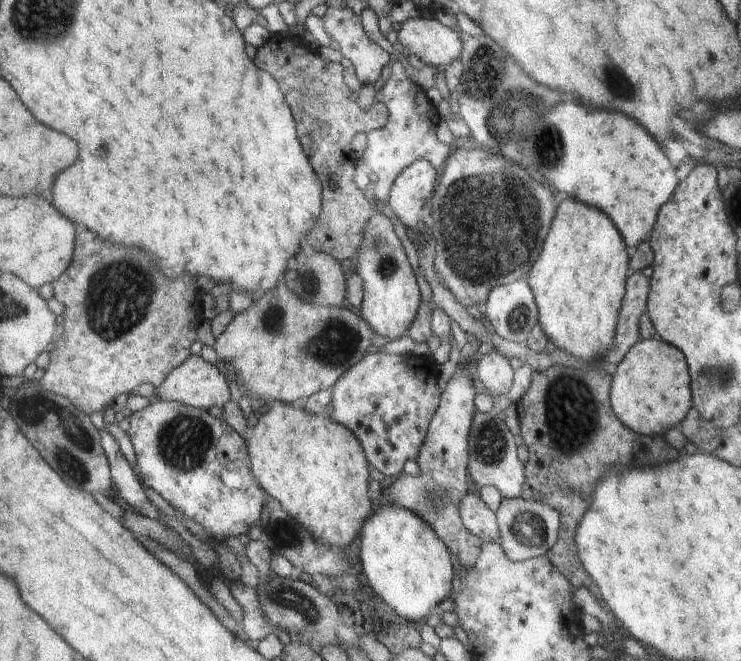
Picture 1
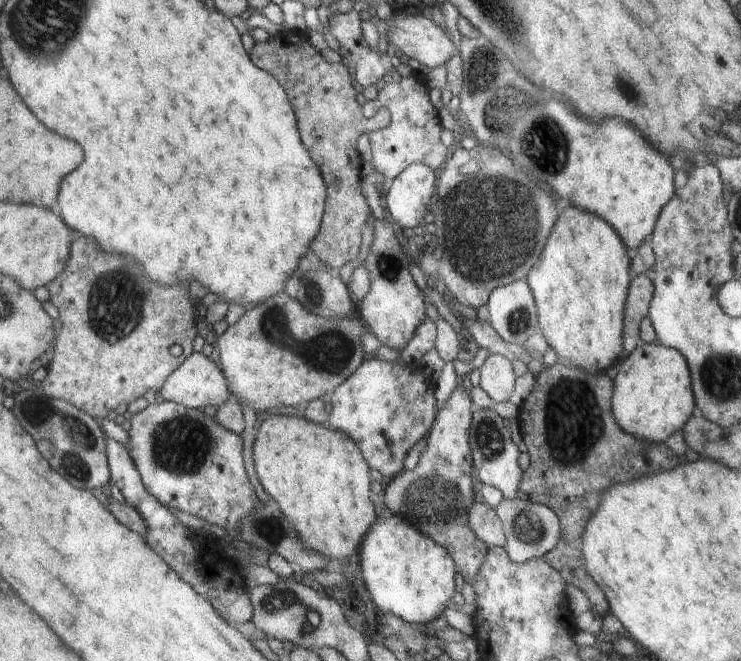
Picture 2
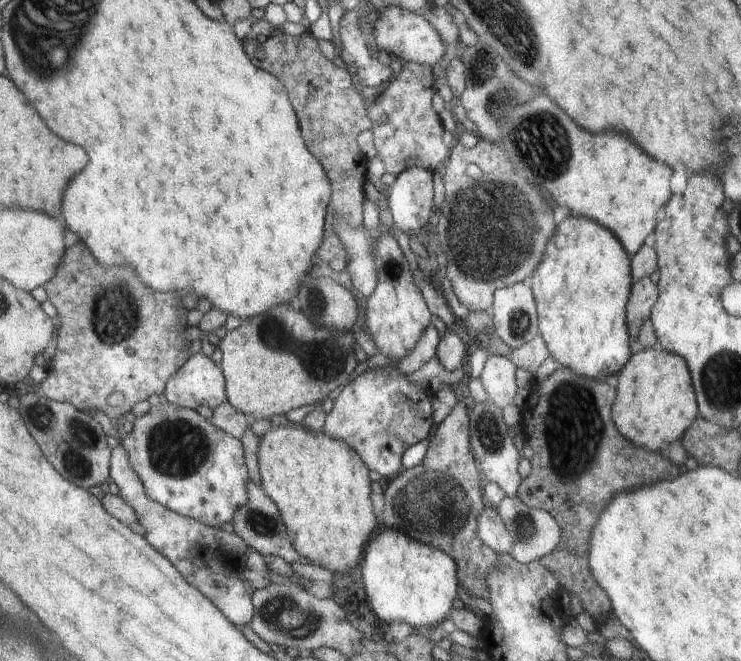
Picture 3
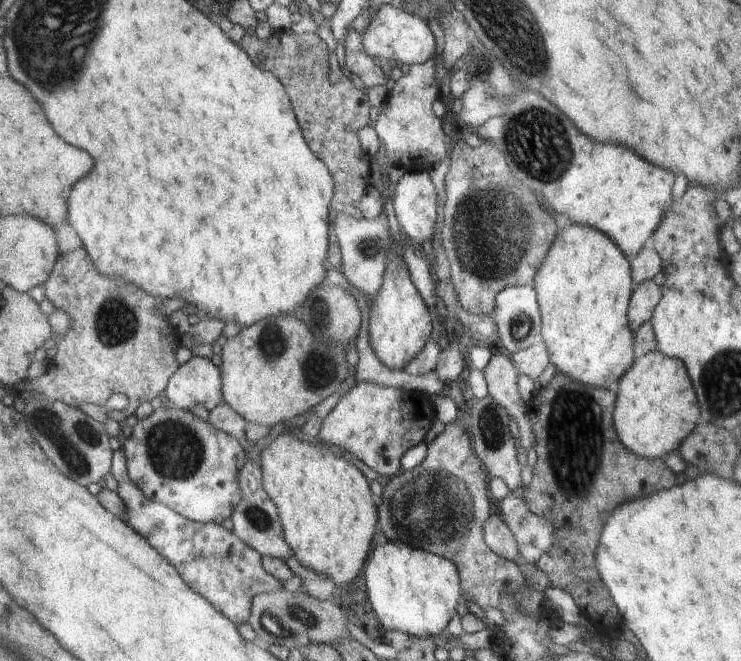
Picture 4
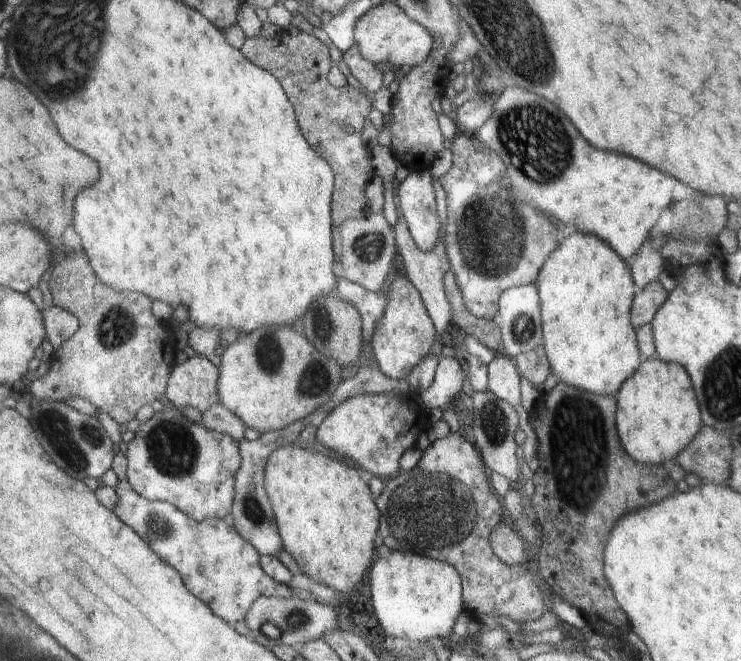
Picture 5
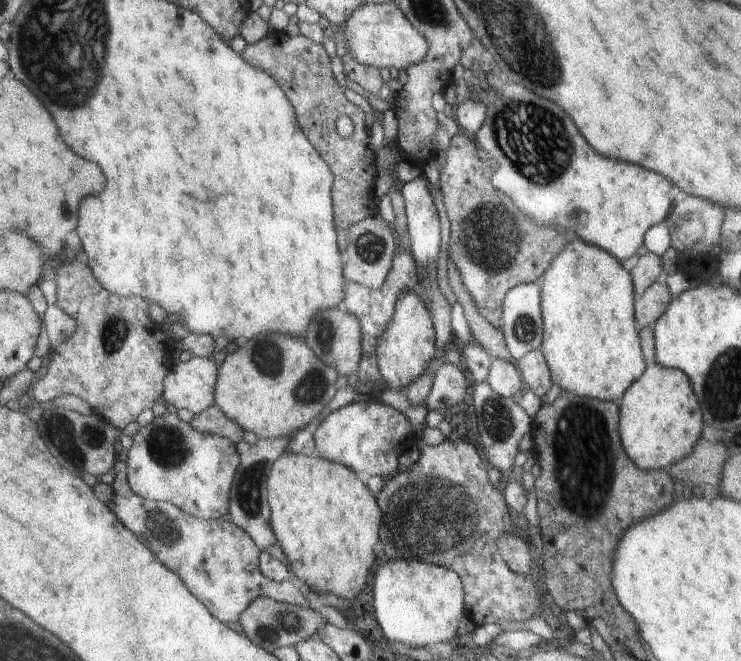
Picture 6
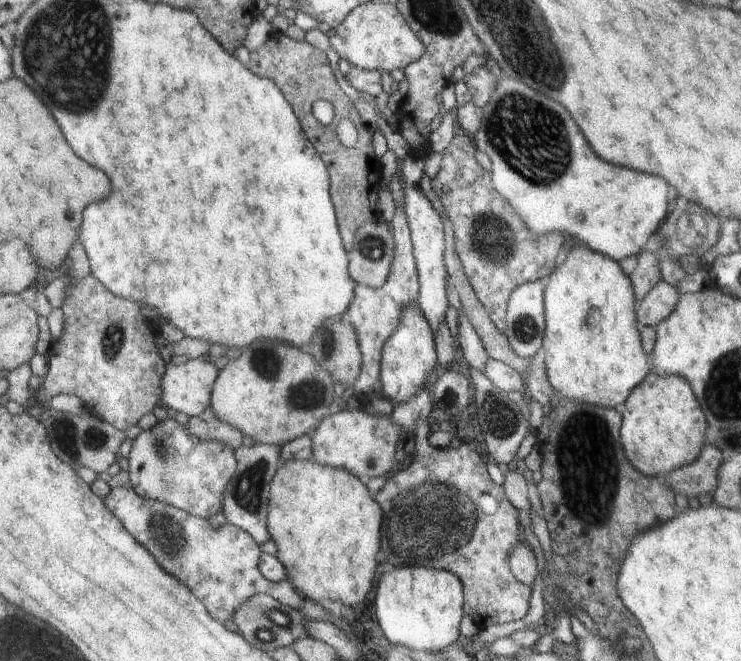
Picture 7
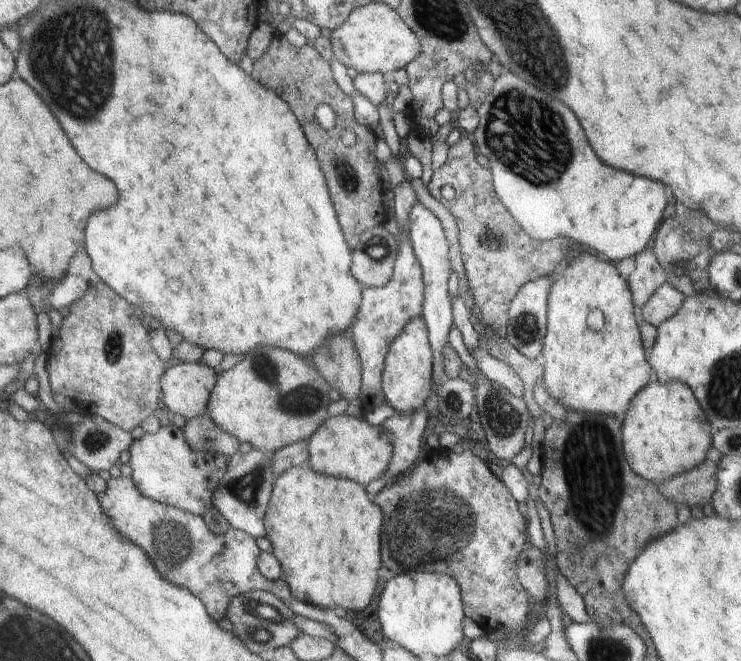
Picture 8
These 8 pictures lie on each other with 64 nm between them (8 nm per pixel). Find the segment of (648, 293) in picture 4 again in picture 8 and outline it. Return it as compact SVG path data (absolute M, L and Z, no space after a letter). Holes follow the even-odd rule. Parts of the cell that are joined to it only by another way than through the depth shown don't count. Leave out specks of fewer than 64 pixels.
M664 283L652 296L650 300L639 309L642 314L641 319L646 320L648 324L657 327L671 316L674 316L684 302L686 296L682 294L672 284Z

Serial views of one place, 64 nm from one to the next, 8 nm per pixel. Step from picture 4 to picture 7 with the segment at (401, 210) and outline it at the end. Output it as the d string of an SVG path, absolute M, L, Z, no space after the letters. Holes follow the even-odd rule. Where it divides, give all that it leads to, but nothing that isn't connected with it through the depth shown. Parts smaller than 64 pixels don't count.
M405 185L404 190L404 212L408 218L408 226L413 244L413 254L416 260L416 268L419 280L418 308L422 314L429 320L430 328L434 330L438 338L440 324L446 322L448 310L448 300L446 300L446 284L444 284L444 230L442 230L442 220L438 212L432 208L426 195L422 193L421 188L414 185Z

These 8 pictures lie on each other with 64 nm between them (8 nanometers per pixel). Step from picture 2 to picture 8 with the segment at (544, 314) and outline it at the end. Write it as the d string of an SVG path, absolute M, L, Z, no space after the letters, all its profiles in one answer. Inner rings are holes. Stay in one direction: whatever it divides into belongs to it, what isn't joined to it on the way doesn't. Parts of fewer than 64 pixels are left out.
M586 250L571 264L566 266L560 278L554 278L554 288L550 288L550 332L544 338L544 350L541 352L543 364L543 383L556 402L560 402L566 410L576 412L594 412L602 416L620 416L624 418L630 400L646 388L646 384L654 376L653 366L649 363L648 354L642 348L640 332L636 318L632 314L634 302L629 284L618 274L616 266L606 262L594 252ZM592 310L600 310L604 316L601 330L592 330L588 325L588 314Z

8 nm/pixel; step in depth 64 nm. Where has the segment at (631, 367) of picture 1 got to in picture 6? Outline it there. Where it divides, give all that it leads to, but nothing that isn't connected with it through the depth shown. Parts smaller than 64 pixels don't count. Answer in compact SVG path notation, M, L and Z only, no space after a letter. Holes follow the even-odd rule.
M656 362L652 366L647 364L641 378L626 388L620 403L622 444L638 468L668 470L694 452L702 430L703 412L685 372L664 368Z

